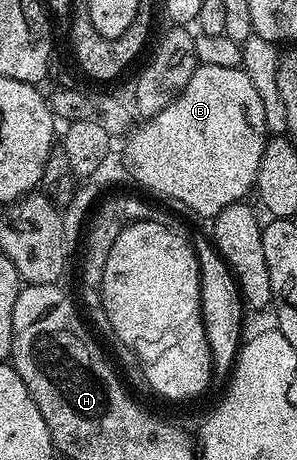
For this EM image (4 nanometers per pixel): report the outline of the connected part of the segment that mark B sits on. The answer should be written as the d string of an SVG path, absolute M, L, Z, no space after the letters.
M201 65L191 77L191 81L187 81L187 85L175 97L175 101L171 101L171 105L167 105L158 115L151 119L144 120L140 124L142 127L134 126L127 135L127 164L128 174L131 176L132 182L142 183L149 191L154 191L157 195L162 195L165 199L174 199L177 203L182 203L185 207L190 207L197 215L209 215L208 217L216 217L222 209L232 203L240 203L246 198L245 194L254 190L257 182L257 169L259 161L263 155L263 149L267 142L267 132L265 129L265 114L263 113L263 103L257 99L255 93L255 85L251 85L251 77L247 77L247 73L241 67L224 67L223 65Z

